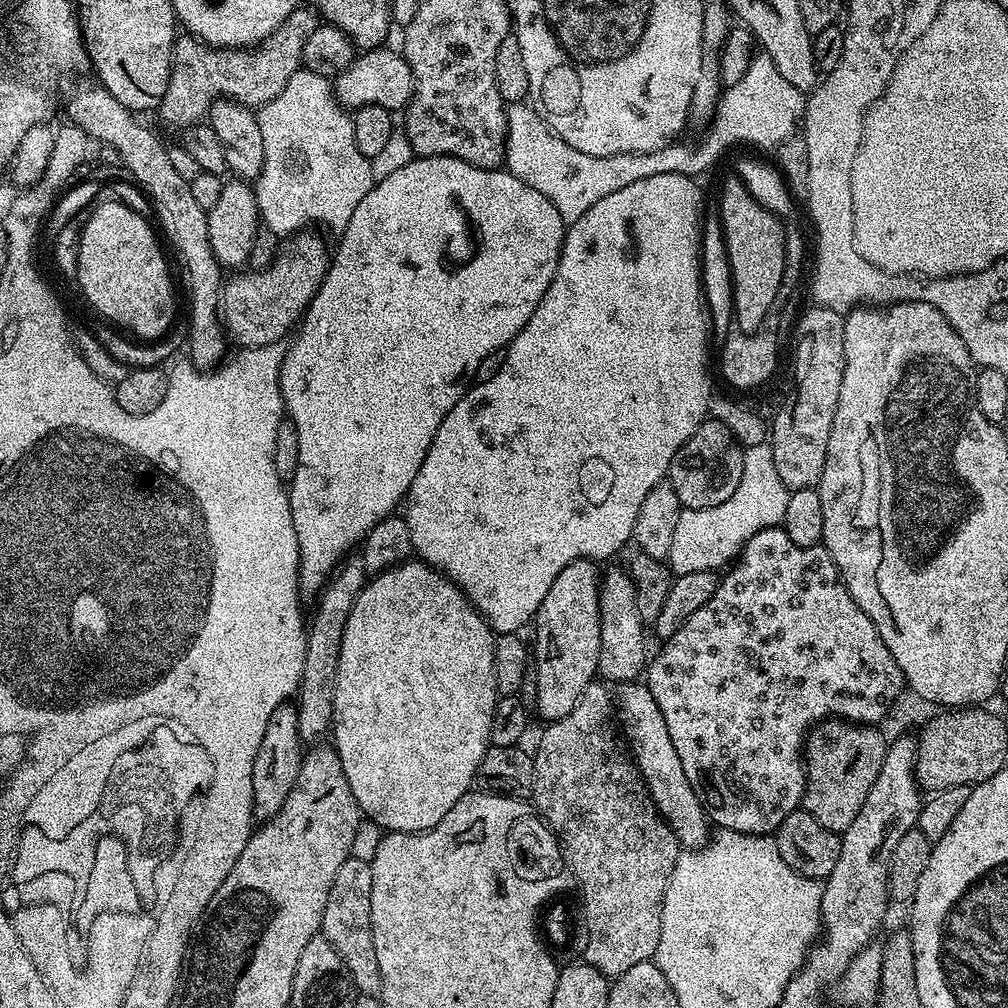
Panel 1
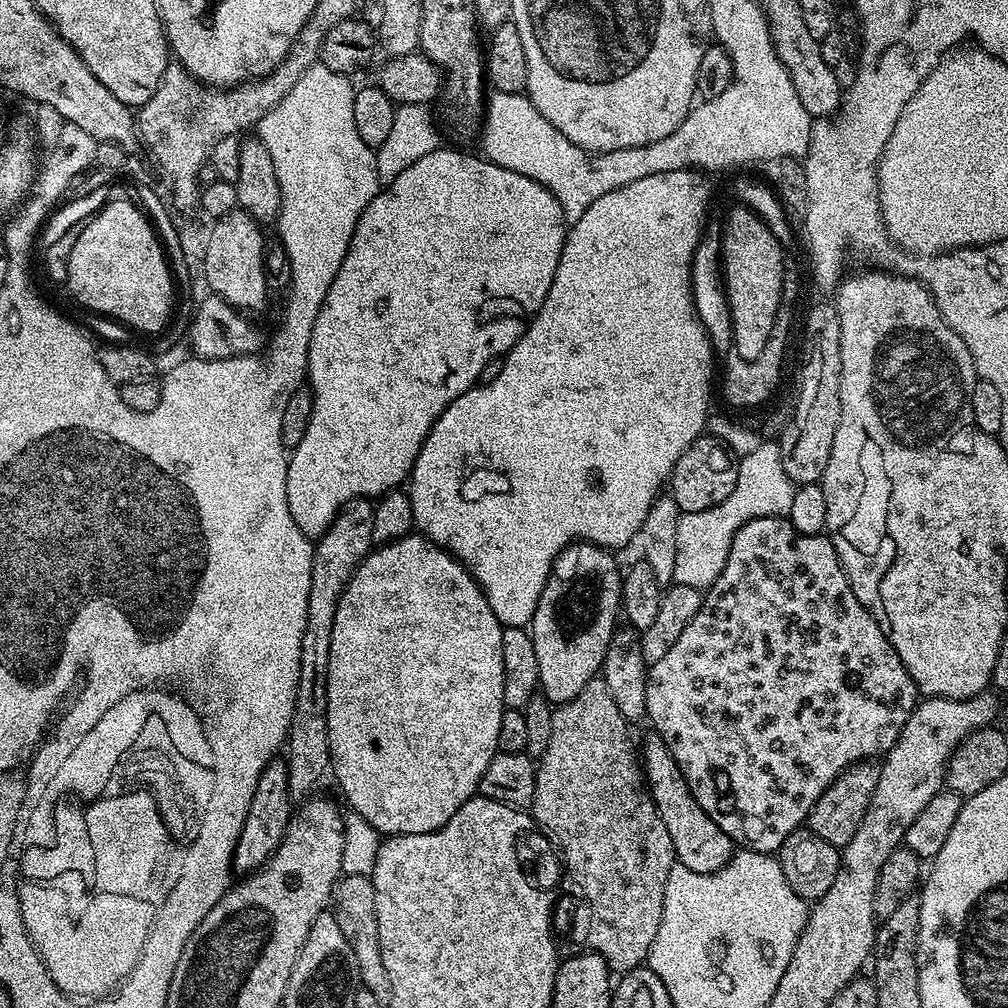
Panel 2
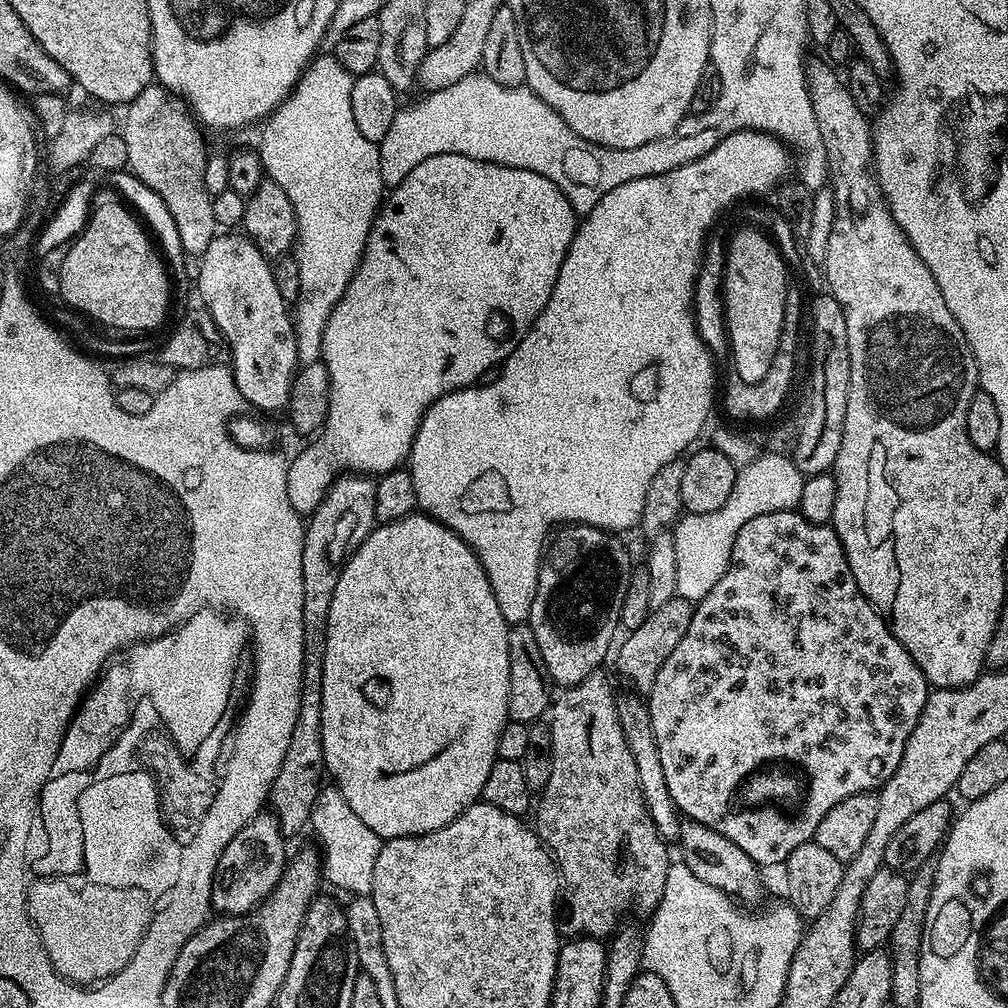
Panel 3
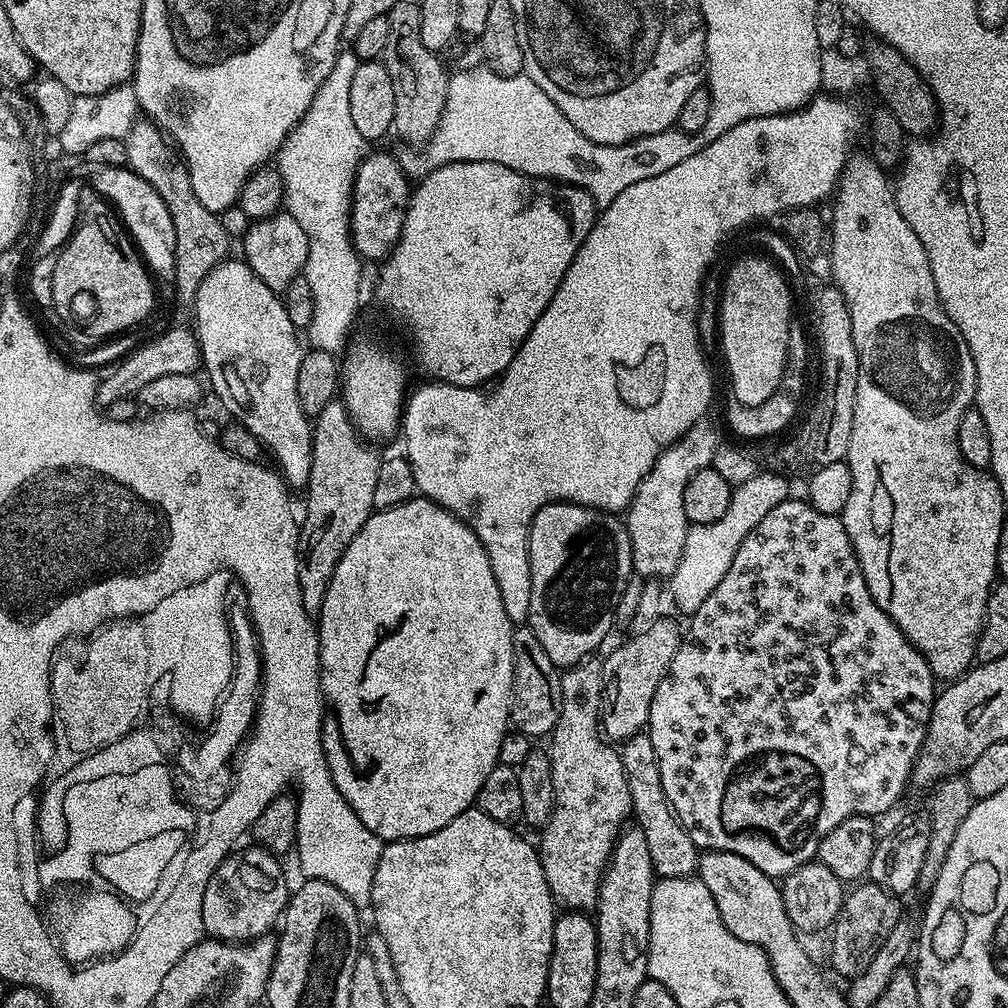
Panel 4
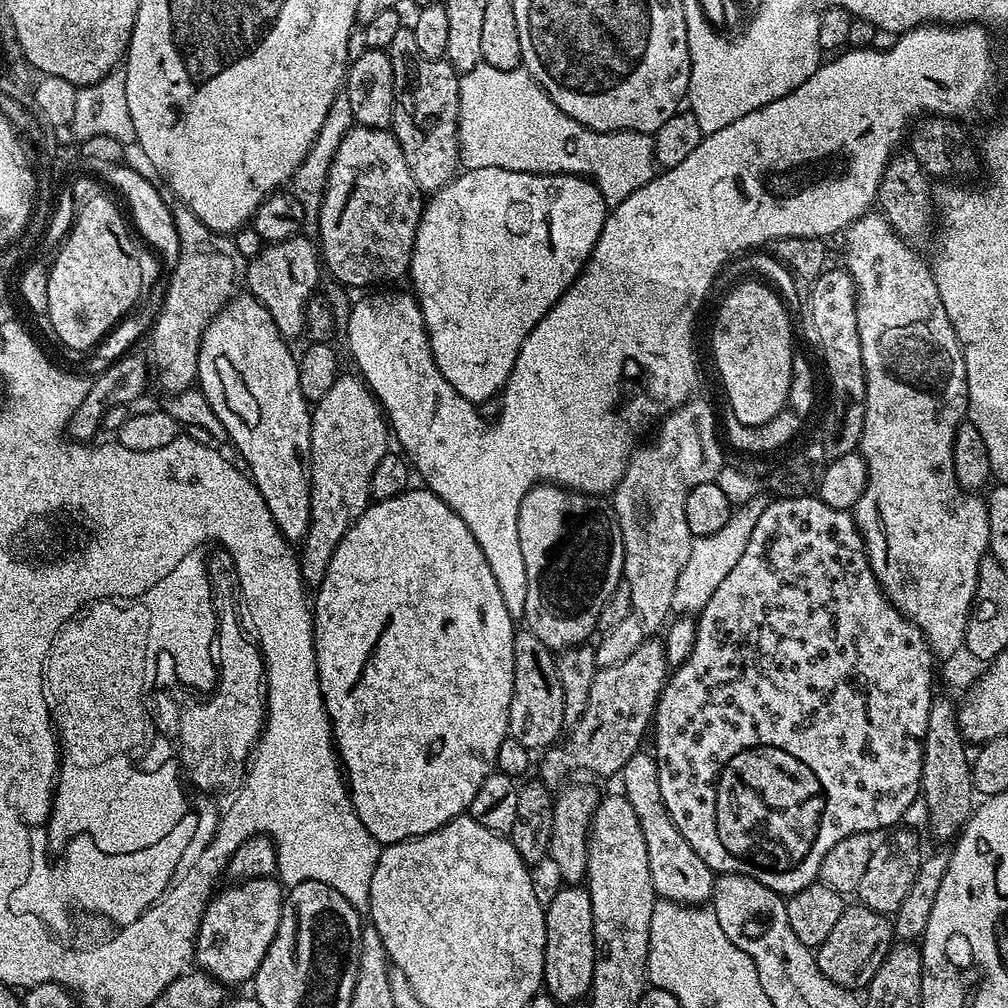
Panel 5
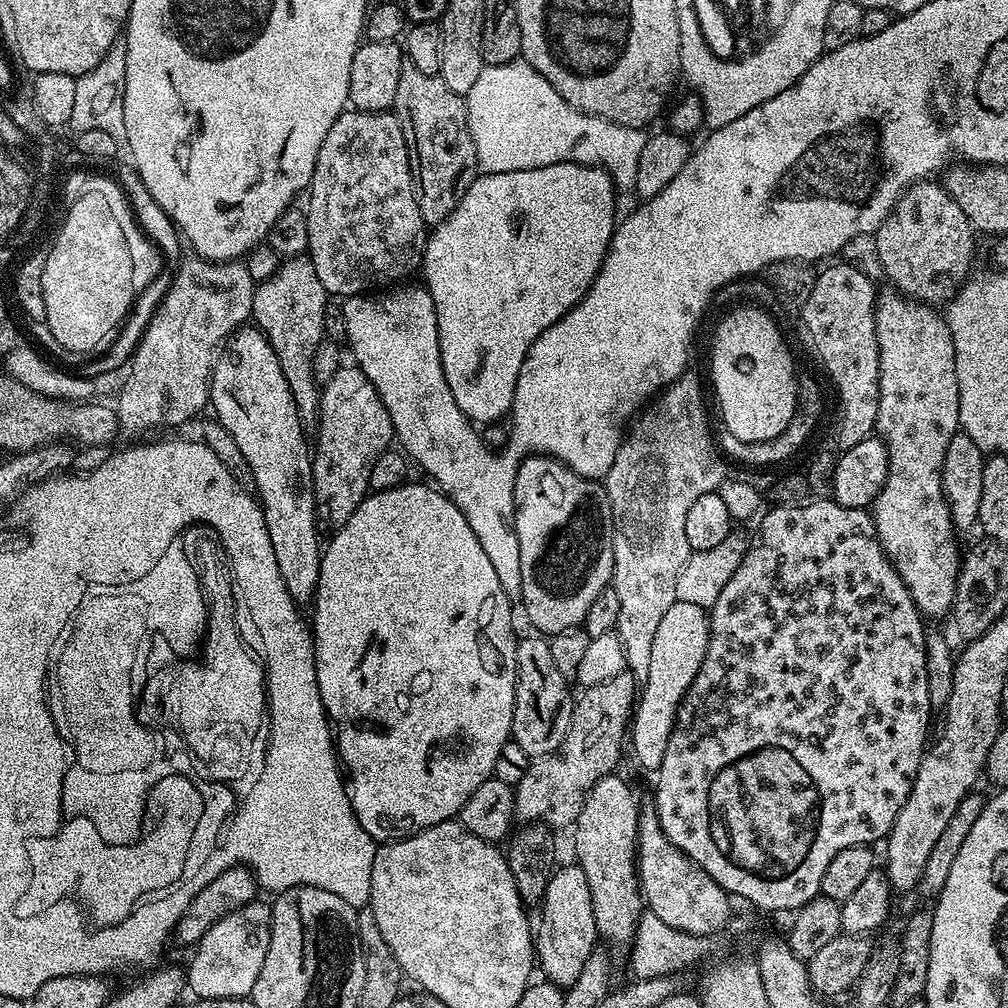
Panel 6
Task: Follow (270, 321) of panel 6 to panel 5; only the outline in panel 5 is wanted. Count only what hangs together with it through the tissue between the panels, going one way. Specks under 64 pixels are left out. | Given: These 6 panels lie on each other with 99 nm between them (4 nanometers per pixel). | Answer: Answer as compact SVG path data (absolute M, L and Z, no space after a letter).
M301 234L294 238L286 238L286 242L277 244L265 244L263 250L254 259L248 262L248 272L244 276L247 291L266 310L270 310L270 318L274 318L274 326L284 335L284 339L292 342L295 336L303 337L304 311L307 302L317 291L316 283L320 280L320 264L322 268L322 256L317 245L312 244Z

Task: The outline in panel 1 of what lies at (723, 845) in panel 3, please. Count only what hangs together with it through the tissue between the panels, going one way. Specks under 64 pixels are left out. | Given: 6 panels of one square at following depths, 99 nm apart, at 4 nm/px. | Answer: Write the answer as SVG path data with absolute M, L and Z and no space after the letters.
M629 682L619 685L614 692L614 716L654 806L676 835L681 849L703 848L710 839L708 813L690 786L686 770L682 770L682 758L678 758L678 750L674 750L674 742L670 742L666 718L662 718L662 710L658 710L658 702L654 702L654 694L650 694L647 683Z

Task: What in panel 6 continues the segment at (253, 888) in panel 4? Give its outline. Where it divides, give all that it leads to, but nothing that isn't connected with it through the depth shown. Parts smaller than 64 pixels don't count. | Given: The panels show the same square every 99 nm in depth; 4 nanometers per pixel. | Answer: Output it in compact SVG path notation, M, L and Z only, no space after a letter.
M253 902L226 914L206 930L206 934L194 945L196 952L186 964L186 984L193 997L202 1000L239 1000L251 997L254 982L266 962L266 950L270 946L272 909L267 903Z

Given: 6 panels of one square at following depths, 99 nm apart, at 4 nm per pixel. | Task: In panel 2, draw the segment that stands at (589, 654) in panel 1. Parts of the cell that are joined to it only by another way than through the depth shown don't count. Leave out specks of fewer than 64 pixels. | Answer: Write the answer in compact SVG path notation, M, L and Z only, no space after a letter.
M577 542L571 544L568 548L564 548L560 552L560 557L554 562L550 578L546 582L546 586L542 590L542 598L538 598L538 606L534 610L534 618L530 625L532 641L534 642L534 654L538 654L538 674L540 675L539 691L548 700L552 706L559 706L570 702L576 695L582 691L582 686L586 686L586 682L590 682L603 669L604 659L606 658L606 650L612 641L612 633L617 631L616 616L621 615L620 607L620 581L622 579L622 568L616 565L616 560L611 551L606 548L600 548L596 544L585 544Z

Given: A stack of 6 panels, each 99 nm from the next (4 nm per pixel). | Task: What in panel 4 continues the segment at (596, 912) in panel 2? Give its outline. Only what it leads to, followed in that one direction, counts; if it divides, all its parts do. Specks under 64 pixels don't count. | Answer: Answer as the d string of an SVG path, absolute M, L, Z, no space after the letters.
M589 658L567 669L560 677L560 689L560 717L550 734L553 810L543 825L540 844L538 840L540 867L546 874L552 898L561 909L588 912L595 909L600 880L612 848L632 816L630 786L626 786L626 770L622 770L619 751L601 732L600 701L604 698L601 661Z

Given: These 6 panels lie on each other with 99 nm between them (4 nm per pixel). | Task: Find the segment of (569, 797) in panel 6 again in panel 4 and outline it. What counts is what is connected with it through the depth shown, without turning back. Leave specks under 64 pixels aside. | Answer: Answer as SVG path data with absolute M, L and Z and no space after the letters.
M661 618L650 630L628 638L621 648L614 649L602 660L604 698L600 701L600 727L603 735L612 742L626 741L647 729L654 690L658 690L658 682L666 678L666 670L670 670L670 662L674 662L674 654L678 654L682 628L672 620Z

